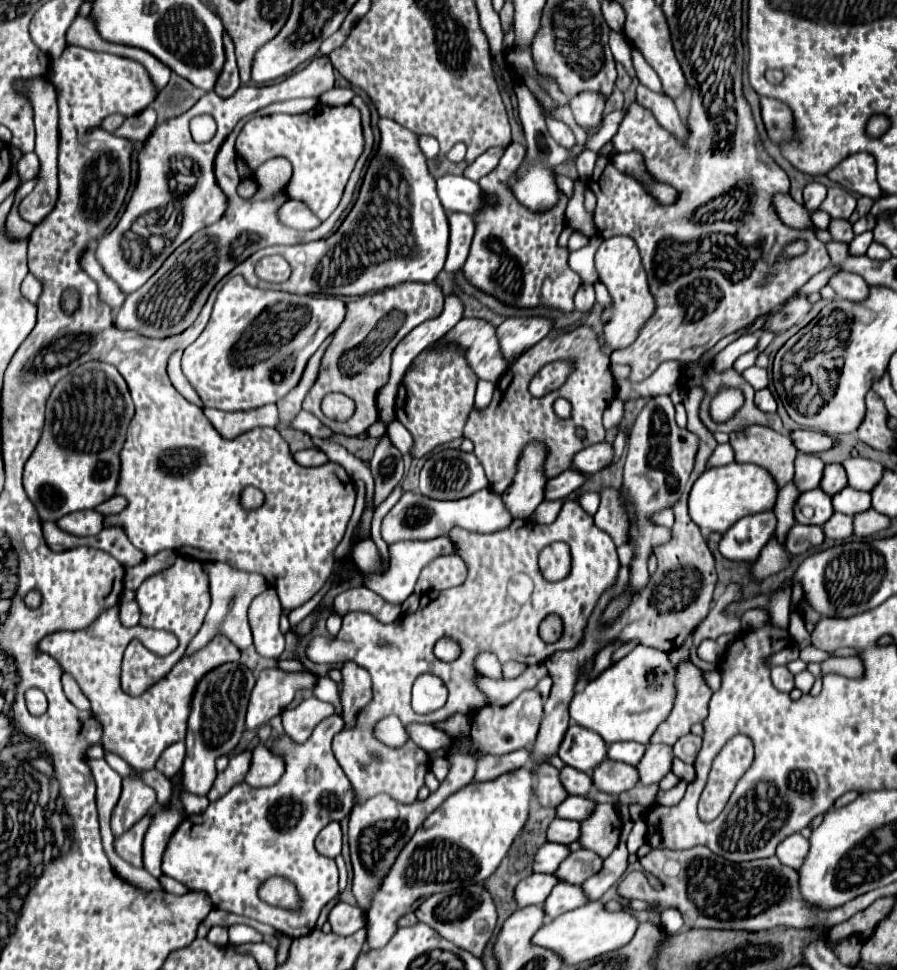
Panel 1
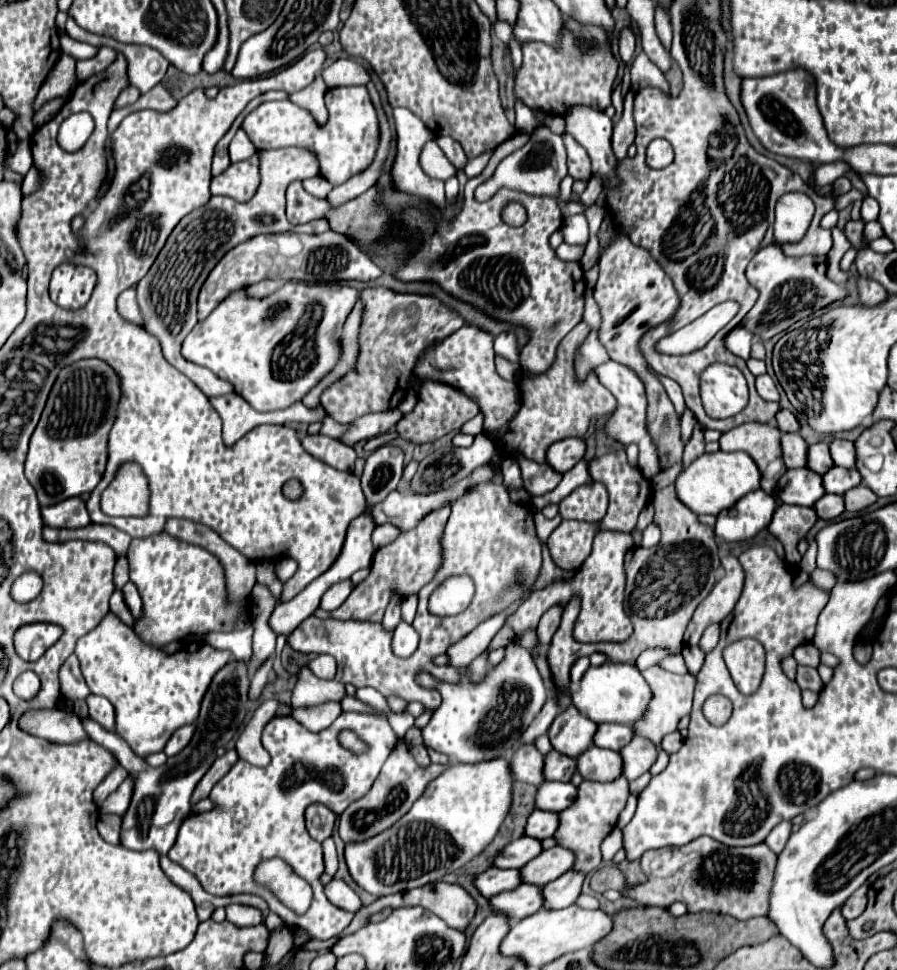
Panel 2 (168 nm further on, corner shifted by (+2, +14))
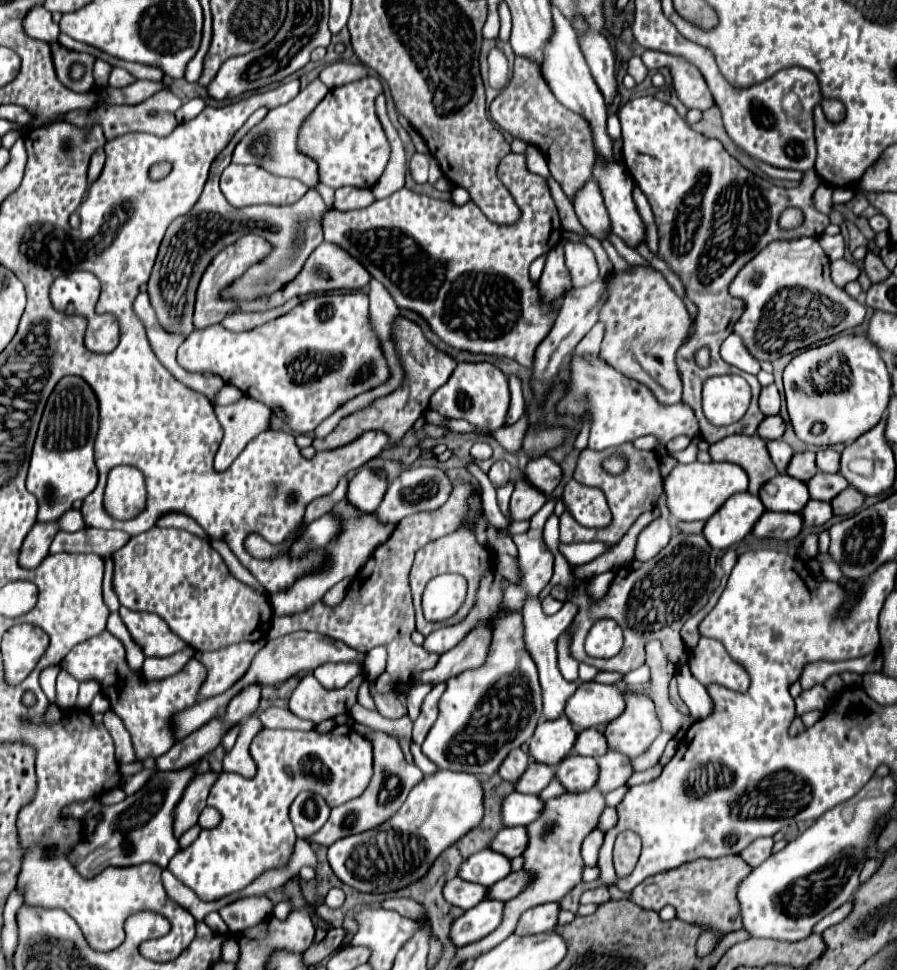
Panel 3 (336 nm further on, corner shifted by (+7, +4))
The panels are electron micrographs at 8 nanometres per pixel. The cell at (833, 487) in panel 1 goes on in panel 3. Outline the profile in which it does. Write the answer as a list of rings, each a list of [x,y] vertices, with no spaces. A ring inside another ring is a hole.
[[[804,451],[804,453],[794,453],[792,457],[792,463],[788,465],[788,475],[796,477],[796,479],[802,479],[804,483],[808,479],[812,479],[816,475],[816,455],[812,451]]]

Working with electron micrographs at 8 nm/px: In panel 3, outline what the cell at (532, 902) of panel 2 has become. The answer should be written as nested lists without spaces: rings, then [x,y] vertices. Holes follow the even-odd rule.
[[[484,899],[476,907],[468,909],[460,919],[454,921],[450,937],[456,947],[480,941],[490,935],[504,917],[504,903],[496,899]]]

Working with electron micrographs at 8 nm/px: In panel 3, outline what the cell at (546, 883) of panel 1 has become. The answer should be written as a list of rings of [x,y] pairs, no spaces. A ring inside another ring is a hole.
[[[452,879],[444,885],[444,897],[448,903],[452,903],[456,907],[472,909],[488,897],[488,887],[478,885],[478,883],[470,883],[464,879]]]

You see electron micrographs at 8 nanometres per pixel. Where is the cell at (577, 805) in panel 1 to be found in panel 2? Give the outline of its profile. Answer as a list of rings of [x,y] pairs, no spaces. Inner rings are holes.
[[[543,781],[537,787],[537,797],[535,797],[535,809],[541,811],[553,811],[561,813],[567,809],[577,797],[577,787],[571,783],[551,783]]]

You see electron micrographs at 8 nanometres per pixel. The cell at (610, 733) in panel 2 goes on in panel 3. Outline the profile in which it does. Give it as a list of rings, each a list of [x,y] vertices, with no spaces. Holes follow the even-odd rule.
[[[588,729],[588,731],[582,731],[576,739],[576,745],[574,745],[574,751],[578,755],[588,755],[588,757],[602,757],[608,753],[608,741],[604,737],[604,733],[600,729]]]

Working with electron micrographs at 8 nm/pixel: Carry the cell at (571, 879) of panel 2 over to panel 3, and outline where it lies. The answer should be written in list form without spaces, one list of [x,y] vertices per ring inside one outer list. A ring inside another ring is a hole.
[[[544,903],[528,909],[516,927],[518,935],[536,935],[544,931],[552,931],[558,925],[558,913],[560,913],[560,903]]]

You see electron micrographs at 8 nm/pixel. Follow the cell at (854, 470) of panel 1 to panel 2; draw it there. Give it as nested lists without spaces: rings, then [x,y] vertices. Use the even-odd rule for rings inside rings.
[[[833,439],[829,443],[829,451],[831,451],[831,459],[835,461],[835,465],[839,467],[855,467],[855,445],[851,441],[845,439]]]

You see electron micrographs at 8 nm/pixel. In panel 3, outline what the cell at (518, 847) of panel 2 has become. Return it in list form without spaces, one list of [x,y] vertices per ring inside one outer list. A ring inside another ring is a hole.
[[[492,849],[478,851],[476,855],[464,861],[464,867],[460,867],[460,879],[480,883],[484,887],[492,887],[496,881],[504,879],[510,873],[510,859]]]

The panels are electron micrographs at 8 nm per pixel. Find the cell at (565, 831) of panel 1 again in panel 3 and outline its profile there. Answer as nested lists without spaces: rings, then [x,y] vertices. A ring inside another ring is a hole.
[[[506,827],[492,841],[492,849],[502,853],[502,855],[506,855],[506,857],[510,857],[510,859],[512,857],[520,857],[524,853],[526,845],[528,845],[526,827]]]

